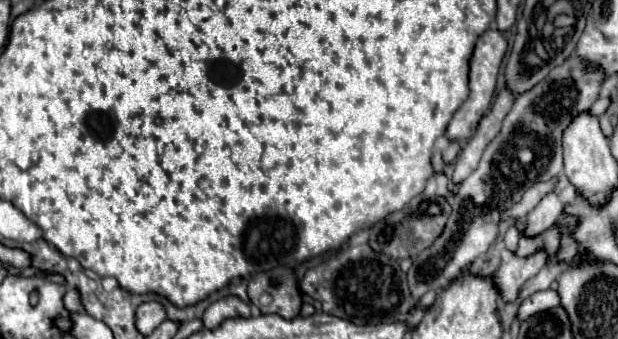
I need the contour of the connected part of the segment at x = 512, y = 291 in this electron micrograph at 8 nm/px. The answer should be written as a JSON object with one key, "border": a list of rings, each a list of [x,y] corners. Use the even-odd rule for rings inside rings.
{"border":[[[502,250],[502,262],[498,266],[498,270],[494,272],[496,278],[496,286],[502,294],[502,302],[510,304],[518,300],[518,294],[522,290],[522,286],[536,276],[546,264],[546,254],[538,252],[530,258],[520,258],[510,250]]]}

